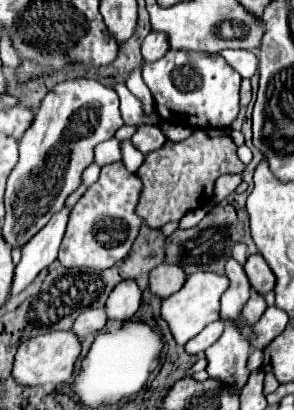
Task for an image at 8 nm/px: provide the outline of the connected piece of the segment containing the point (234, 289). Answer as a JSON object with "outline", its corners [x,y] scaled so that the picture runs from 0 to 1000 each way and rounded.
{"outline":[[[796,632],[776,637],[769,646],[769,676],[782,680],[782,700],[755,724],[755,783],[782,783],[796,788],[844,832],[864,827],[864,807],[857,793],[823,773],[823,749],[837,744],[837,734],[857,720],[857,700],[850,685],[823,656],[823,646],[810,646]]]}

